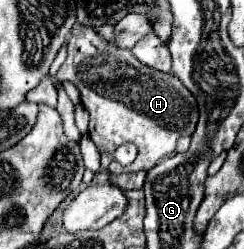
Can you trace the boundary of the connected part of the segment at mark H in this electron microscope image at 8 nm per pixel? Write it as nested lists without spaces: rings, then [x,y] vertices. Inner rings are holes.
[[[75,24],[71,28],[71,38],[69,38],[69,54],[67,60],[63,62],[61,70],[57,72],[57,80],[71,80],[79,94],[81,94],[81,104],[89,112],[89,136],[97,144],[101,152],[115,152],[121,144],[131,142],[139,148],[137,160],[129,166],[121,166],[119,162],[111,162],[109,170],[111,174],[121,174],[121,172],[139,172],[139,170],[149,170],[153,168],[159,160],[171,156],[175,152],[175,142],[181,136],[191,136],[195,132],[197,120],[199,120],[199,108],[195,98],[189,94],[189,90],[175,78],[171,72],[159,72],[153,70],[145,64],[141,64],[129,50],[123,50],[107,40],[103,40],[93,28]]]

